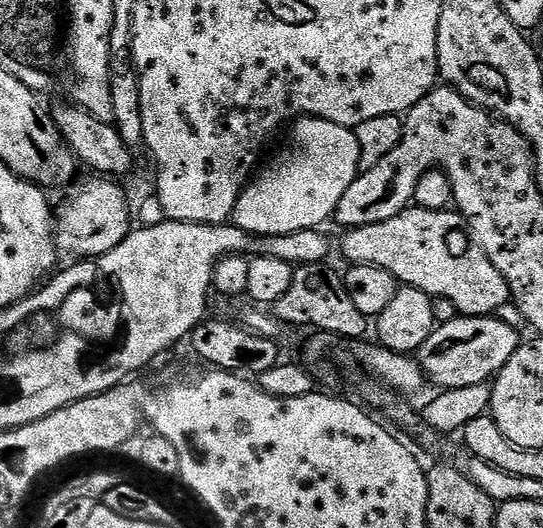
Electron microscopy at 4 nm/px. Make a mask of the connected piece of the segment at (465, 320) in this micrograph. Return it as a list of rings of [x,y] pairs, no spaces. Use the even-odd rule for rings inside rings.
[[[457,315],[456,320],[448,320],[441,323],[432,333],[430,338],[421,346],[418,359],[420,368],[429,381],[437,385],[437,389],[461,388],[462,386],[474,386],[475,384],[487,384],[504,369],[506,362],[520,349],[522,343],[521,333],[514,326],[508,326],[506,322],[495,316],[462,316]]]

